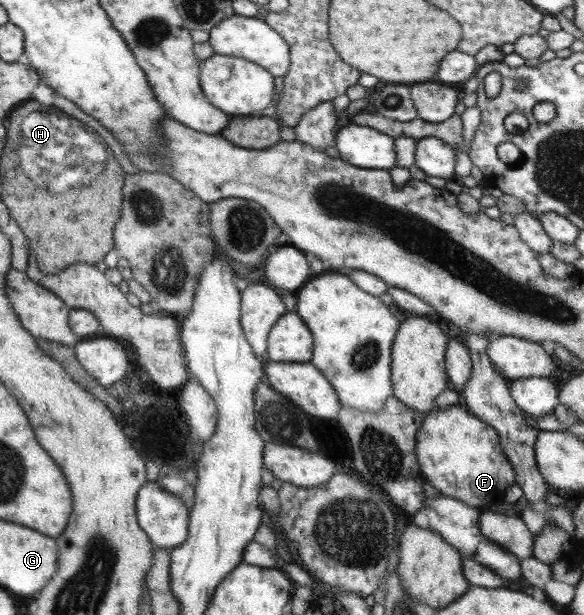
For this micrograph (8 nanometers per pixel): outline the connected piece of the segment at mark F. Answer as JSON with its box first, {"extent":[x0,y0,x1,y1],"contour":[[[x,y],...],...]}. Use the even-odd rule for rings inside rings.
{"extent":[416,405,514,510],"contour":[[[457,405],[444,410],[432,409],[423,416],[422,425],[416,431],[416,460],[428,491],[462,502],[479,510],[502,503],[505,492],[514,485],[514,472],[500,448],[500,440],[492,427],[478,420],[475,415]]]}

